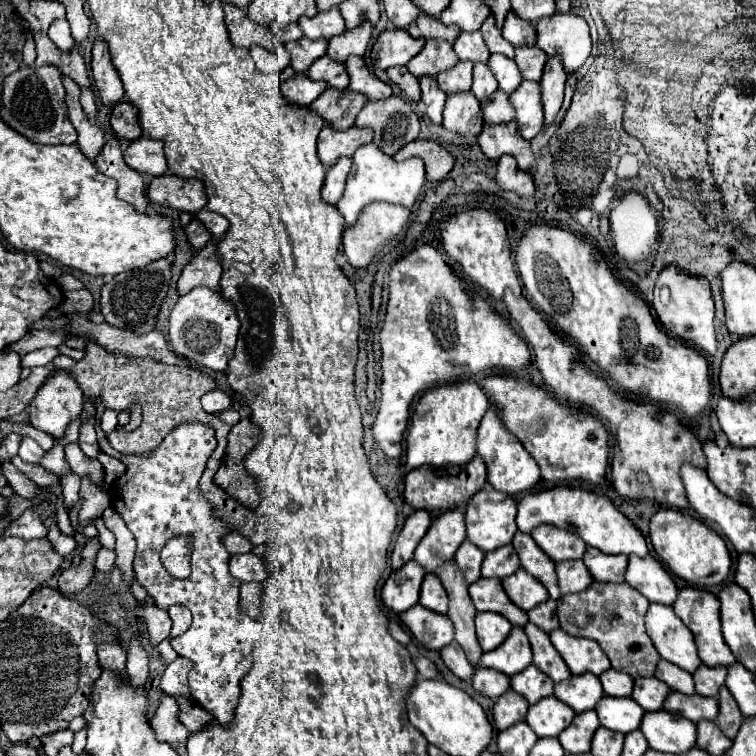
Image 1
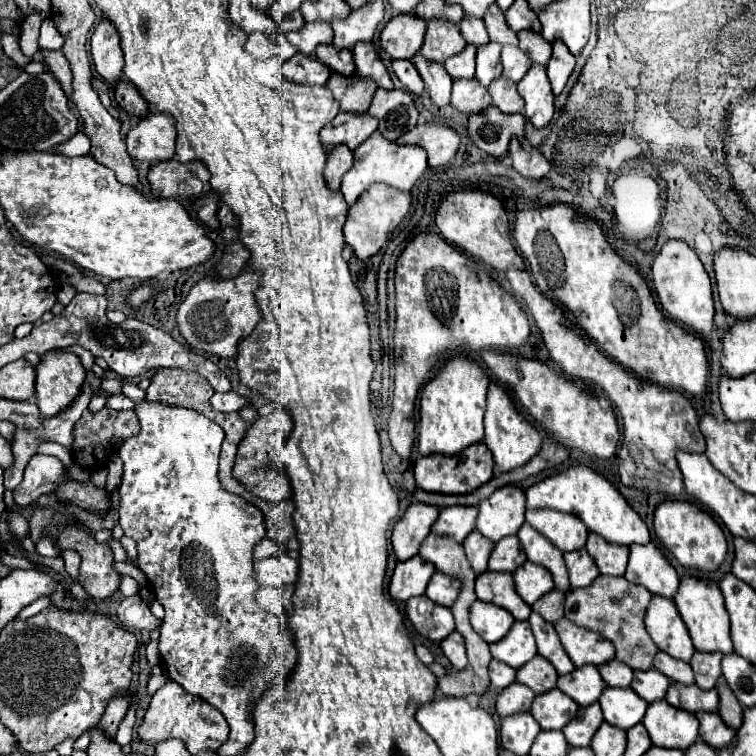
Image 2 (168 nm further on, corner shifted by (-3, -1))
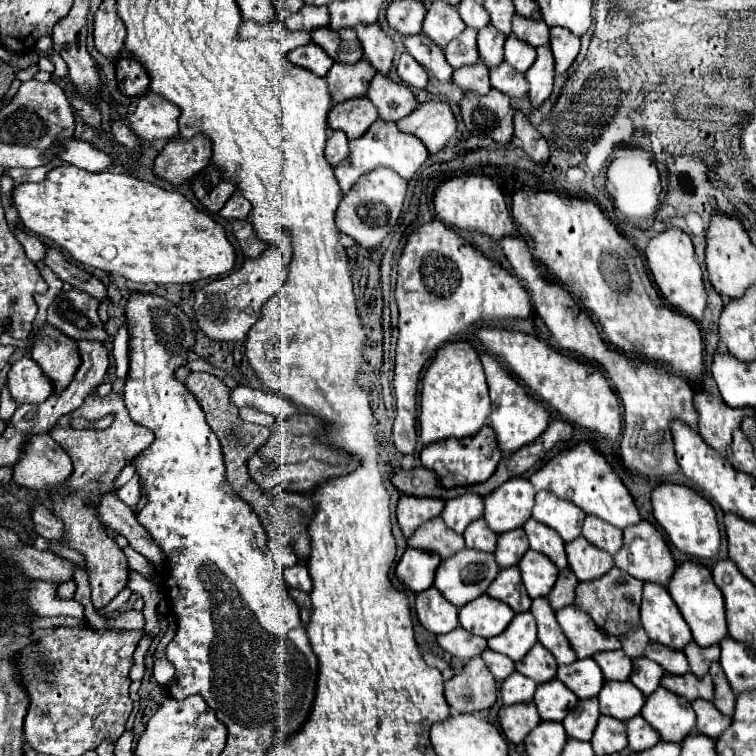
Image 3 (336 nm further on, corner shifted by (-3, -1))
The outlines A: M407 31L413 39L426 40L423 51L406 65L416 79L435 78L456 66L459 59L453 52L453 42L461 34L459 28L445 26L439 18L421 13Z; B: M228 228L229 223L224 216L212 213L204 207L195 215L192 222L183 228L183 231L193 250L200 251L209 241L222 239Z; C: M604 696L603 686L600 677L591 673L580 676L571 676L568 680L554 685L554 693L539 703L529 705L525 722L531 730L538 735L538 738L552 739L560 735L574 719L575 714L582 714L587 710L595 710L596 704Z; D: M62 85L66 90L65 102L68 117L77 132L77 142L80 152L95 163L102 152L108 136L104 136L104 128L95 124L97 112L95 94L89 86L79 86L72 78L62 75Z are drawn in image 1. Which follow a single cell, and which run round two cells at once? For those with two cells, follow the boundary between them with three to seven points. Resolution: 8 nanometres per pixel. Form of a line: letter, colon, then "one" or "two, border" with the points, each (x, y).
A: two, border (426, 40), (429, 38), (441, 38), (446, 42), (452, 43)
B: two, border (194, 219), (197, 219), (206, 228), (213, 239)
C: two, border (553, 695), (563, 701), (575, 713)
D: two, border (80, 86), (78, 101), (83, 111), (93, 120)

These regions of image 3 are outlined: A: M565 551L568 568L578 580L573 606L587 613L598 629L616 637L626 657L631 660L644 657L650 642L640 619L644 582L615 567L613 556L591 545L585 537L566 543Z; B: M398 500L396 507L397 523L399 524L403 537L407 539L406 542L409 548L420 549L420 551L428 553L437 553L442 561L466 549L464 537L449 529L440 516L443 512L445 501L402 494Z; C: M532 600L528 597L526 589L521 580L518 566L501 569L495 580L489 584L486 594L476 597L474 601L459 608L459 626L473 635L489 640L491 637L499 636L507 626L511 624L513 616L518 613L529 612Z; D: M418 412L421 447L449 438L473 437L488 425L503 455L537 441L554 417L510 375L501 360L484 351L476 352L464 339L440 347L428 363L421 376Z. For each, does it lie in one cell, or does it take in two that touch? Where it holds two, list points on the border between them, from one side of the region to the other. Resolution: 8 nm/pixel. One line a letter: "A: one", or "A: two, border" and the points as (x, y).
A: two, border (613, 566), (597, 578), (578, 582)
B: two, border (439, 516), (437, 515), (423, 522), (408, 540)
C: two, border (486, 594), (501, 600), (515, 614)
D: two, border (479, 353), (478, 356), (485, 375), (490, 401), (490, 412), (487, 418), (488, 424)

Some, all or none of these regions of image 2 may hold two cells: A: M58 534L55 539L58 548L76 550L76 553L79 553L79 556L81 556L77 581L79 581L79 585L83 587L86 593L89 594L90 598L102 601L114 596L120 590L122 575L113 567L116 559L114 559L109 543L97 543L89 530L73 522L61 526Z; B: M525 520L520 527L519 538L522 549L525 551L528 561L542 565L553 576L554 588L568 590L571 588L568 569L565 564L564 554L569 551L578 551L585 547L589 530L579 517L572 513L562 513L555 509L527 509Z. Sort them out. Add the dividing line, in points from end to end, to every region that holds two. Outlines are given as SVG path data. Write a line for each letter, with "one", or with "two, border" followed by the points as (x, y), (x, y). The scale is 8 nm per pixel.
A: one
B: two, border (525, 522), (533, 526), (563, 554)

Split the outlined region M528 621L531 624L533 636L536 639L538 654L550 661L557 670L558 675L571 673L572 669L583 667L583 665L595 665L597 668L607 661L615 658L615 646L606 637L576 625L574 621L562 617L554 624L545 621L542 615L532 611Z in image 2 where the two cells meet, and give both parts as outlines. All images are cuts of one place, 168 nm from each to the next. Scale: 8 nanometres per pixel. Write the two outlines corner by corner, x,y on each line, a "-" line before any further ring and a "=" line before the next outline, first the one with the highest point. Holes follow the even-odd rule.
535,611
529,614
528,621
531,624
533,636
536,639
538,654
545,657
555,666
558,675
571,673
575,665
571,662
571,658
569,658
559,640
554,624
545,621
543,616
=
565,616
554,623
554,628
575,668
587,664
599,668
615,658
615,646
600,633
580,627

